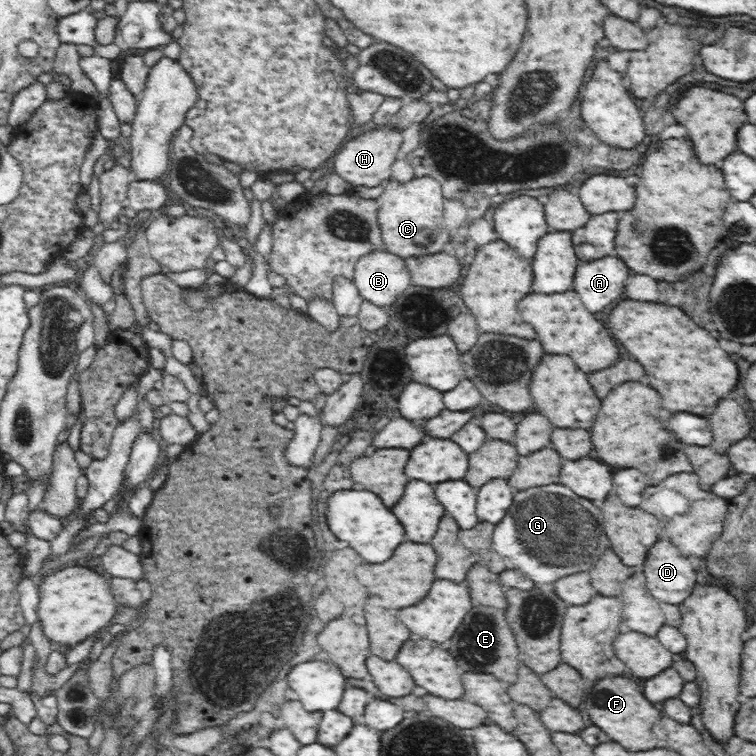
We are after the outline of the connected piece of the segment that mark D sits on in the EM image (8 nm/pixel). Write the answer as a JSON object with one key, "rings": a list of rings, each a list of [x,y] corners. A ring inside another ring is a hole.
{"rings":[[[668,540],[650,546],[641,570],[652,596],[668,605],[681,605],[699,582],[698,572],[692,567],[690,558]]]}

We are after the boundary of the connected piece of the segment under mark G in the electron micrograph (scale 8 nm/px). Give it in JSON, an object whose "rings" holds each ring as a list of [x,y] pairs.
{"rings":[[[559,482],[517,492],[513,505],[493,532],[492,546],[502,558],[505,568],[519,570],[537,585],[553,584],[569,574],[585,573],[609,547],[602,529],[605,521],[598,506],[582,502],[571,488]]]}

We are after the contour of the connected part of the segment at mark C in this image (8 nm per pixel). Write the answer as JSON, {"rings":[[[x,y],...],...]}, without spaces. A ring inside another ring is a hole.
{"rings":[[[430,176],[414,177],[408,182],[391,179],[377,200],[377,222],[388,253],[409,260],[444,252],[451,235],[444,219],[445,195],[439,180]]]}

